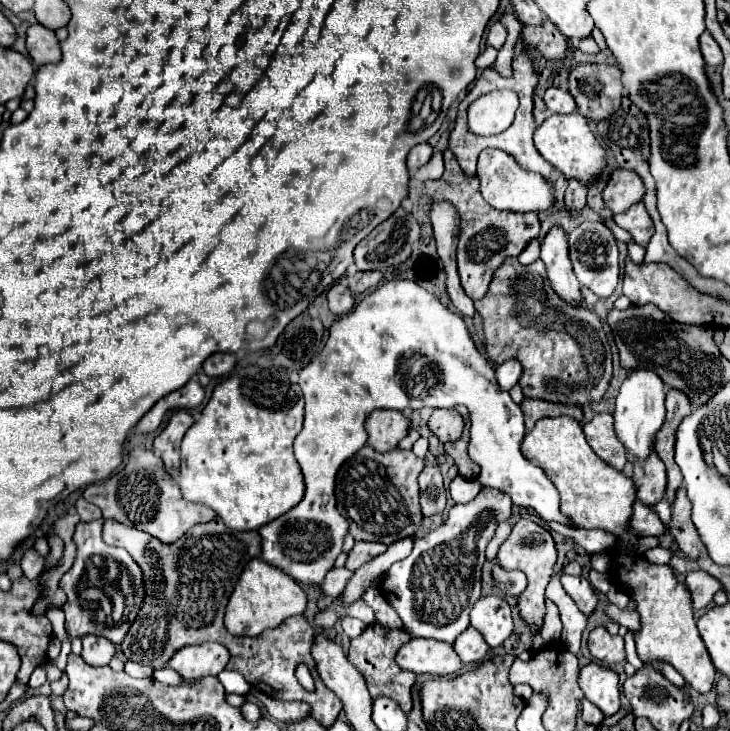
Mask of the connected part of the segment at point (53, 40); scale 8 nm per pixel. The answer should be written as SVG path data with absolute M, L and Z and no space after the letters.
M36 24L28 30L26 48L28 48L34 64L38 64L38 66L58 62L62 58L60 40L56 38L54 32L46 30L42 24Z

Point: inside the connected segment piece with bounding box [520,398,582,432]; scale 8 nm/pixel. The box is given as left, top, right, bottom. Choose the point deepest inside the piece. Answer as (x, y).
(533, 410)

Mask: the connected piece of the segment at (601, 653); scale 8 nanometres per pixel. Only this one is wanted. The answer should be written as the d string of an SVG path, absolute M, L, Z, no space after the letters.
M594 628L588 636L588 650L596 660L606 664L618 664L626 660L624 640L620 636L610 636L606 628Z

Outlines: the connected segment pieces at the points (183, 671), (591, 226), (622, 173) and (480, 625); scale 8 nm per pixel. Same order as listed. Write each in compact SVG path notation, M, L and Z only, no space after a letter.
M206 642L198 646L180 648L168 662L172 670L176 670L182 678L196 680L204 676L220 674L230 660L228 650L218 642Z
M582 222L568 234L570 244L570 262L574 266L574 274L582 286L590 288L596 296L608 298L618 284L618 248L614 234L604 226L604 222Z
M614 170L602 192L606 206L614 210L614 214L620 214L628 210L632 204L640 202L644 194L644 182L632 170Z
M494 594L482 596L470 612L470 626L482 632L490 648L500 646L512 634L512 616L508 602Z

